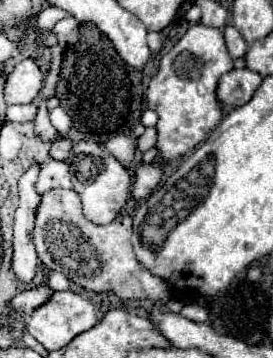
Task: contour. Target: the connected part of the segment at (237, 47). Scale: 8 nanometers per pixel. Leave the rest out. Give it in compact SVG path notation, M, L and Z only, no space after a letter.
M227 25L227 27L223 29L223 35L225 35L227 49L229 49L229 53L231 53L233 59L243 57L243 55L247 53L247 43L245 43L245 39L241 37L241 33L239 33L233 25Z

